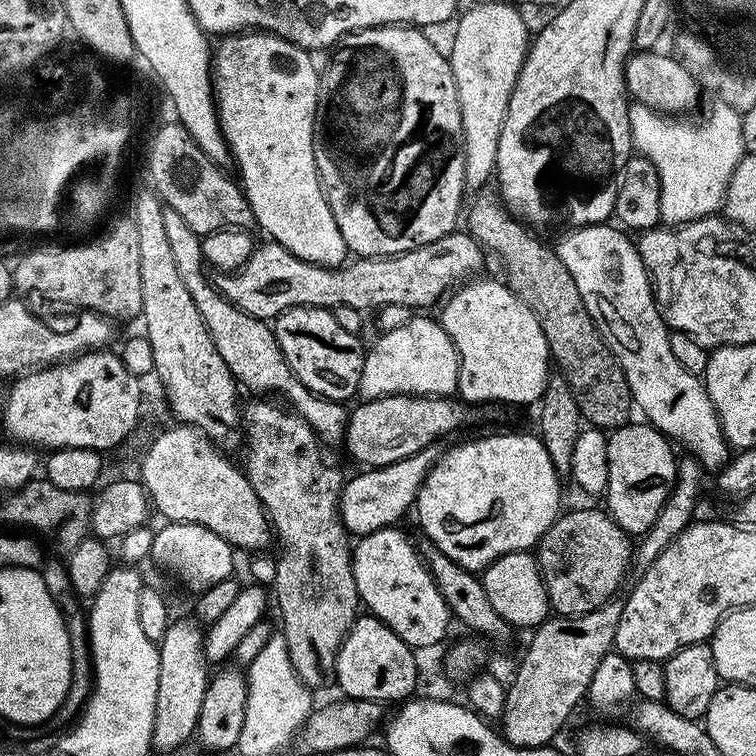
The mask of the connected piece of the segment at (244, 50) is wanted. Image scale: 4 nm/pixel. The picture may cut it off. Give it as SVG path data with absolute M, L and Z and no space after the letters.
M245 30L239 34L228 34L223 37L224 40L220 45L214 48L214 67L212 73L212 91L214 93L214 103L216 106L216 115L220 118L220 135L223 136L225 144L231 159L236 160L236 164L240 167L239 183L242 185L245 197L253 210L253 216L259 227L264 227L269 232L271 239L275 243L281 244L286 250L290 250L290 254L294 254L298 258L302 258L311 264L317 264L323 268L339 268L345 263L346 257L349 255L346 242L342 238L342 230L338 230L338 222L334 222L334 214L330 214L330 206L324 197L324 187L320 184L320 175L316 169L316 159L314 158L314 125L316 122L316 104L320 101L320 78L321 73L318 68L312 65L312 60L307 51L299 48L298 45L290 43L282 36L269 34L264 30Z

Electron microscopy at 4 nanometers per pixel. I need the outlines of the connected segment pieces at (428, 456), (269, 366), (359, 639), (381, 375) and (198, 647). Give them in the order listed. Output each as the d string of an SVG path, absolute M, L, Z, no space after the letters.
M437 443L431 444L418 454L407 456L390 466L365 469L349 481L347 479L341 489L339 502L345 531L359 538L395 525L396 520L415 505L416 496L429 470L442 455L439 448Z
M176 250L174 262L178 266L178 275L181 276L182 283L186 285L186 290L190 290L190 298L194 298L194 306L198 306L198 314L202 314L202 322L206 322L206 330L214 346L218 346L218 354L222 354L222 362L226 362L237 385L244 387L245 384L250 391L256 392L252 394L281 392L291 411L297 412L313 428L321 445L339 445L344 439L349 409L341 401L327 400L326 397L312 392L292 373L282 354L282 346L278 346L273 325L267 320L259 320L238 310L238 306L234 306L225 296L220 295L210 276L208 280L207 274L204 273L206 264L200 250L194 252Z
M357 615L338 650L334 680L340 683L344 691L341 693L354 700L403 702L418 688L413 648L402 642L402 638L398 638L398 634L394 634L394 630L390 630L390 626L382 623L378 617Z
M416 314L405 325L390 329L378 335L376 341L364 353L362 378L359 395L364 400L373 400L379 396L446 396L451 397L460 386L460 355L454 342L446 334L439 319L428 317L428 314Z
M188 620L169 623L166 634L158 642L158 698L154 706L152 735L152 752L156 754L176 752L188 739L196 736L196 723L202 714L202 698L206 698L210 679L210 668L204 659L205 629L196 624Z

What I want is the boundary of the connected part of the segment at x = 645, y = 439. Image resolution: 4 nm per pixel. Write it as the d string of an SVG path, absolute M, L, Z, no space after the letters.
M629 422L615 429L608 436L608 465L610 478L603 499L608 500L608 515L633 538L639 538L650 530L654 518L666 502L676 484L678 456L672 453L673 441L648 422Z

